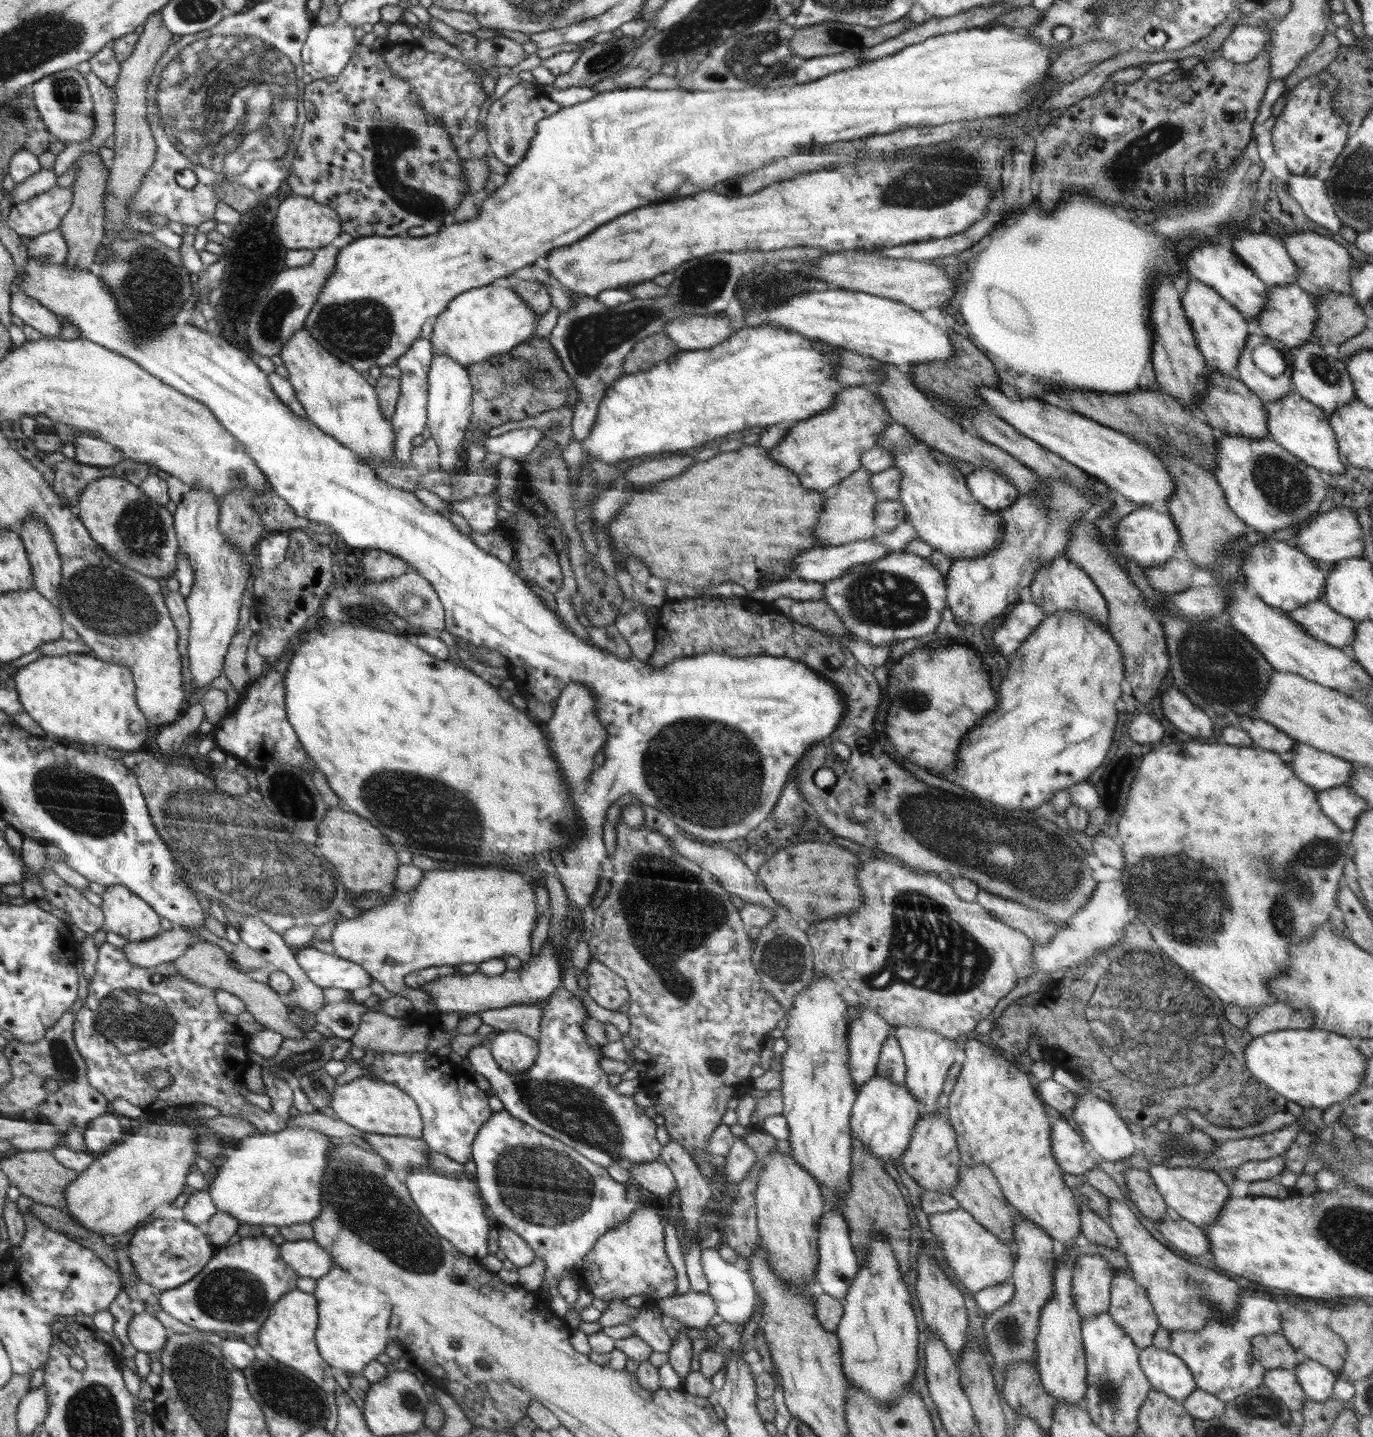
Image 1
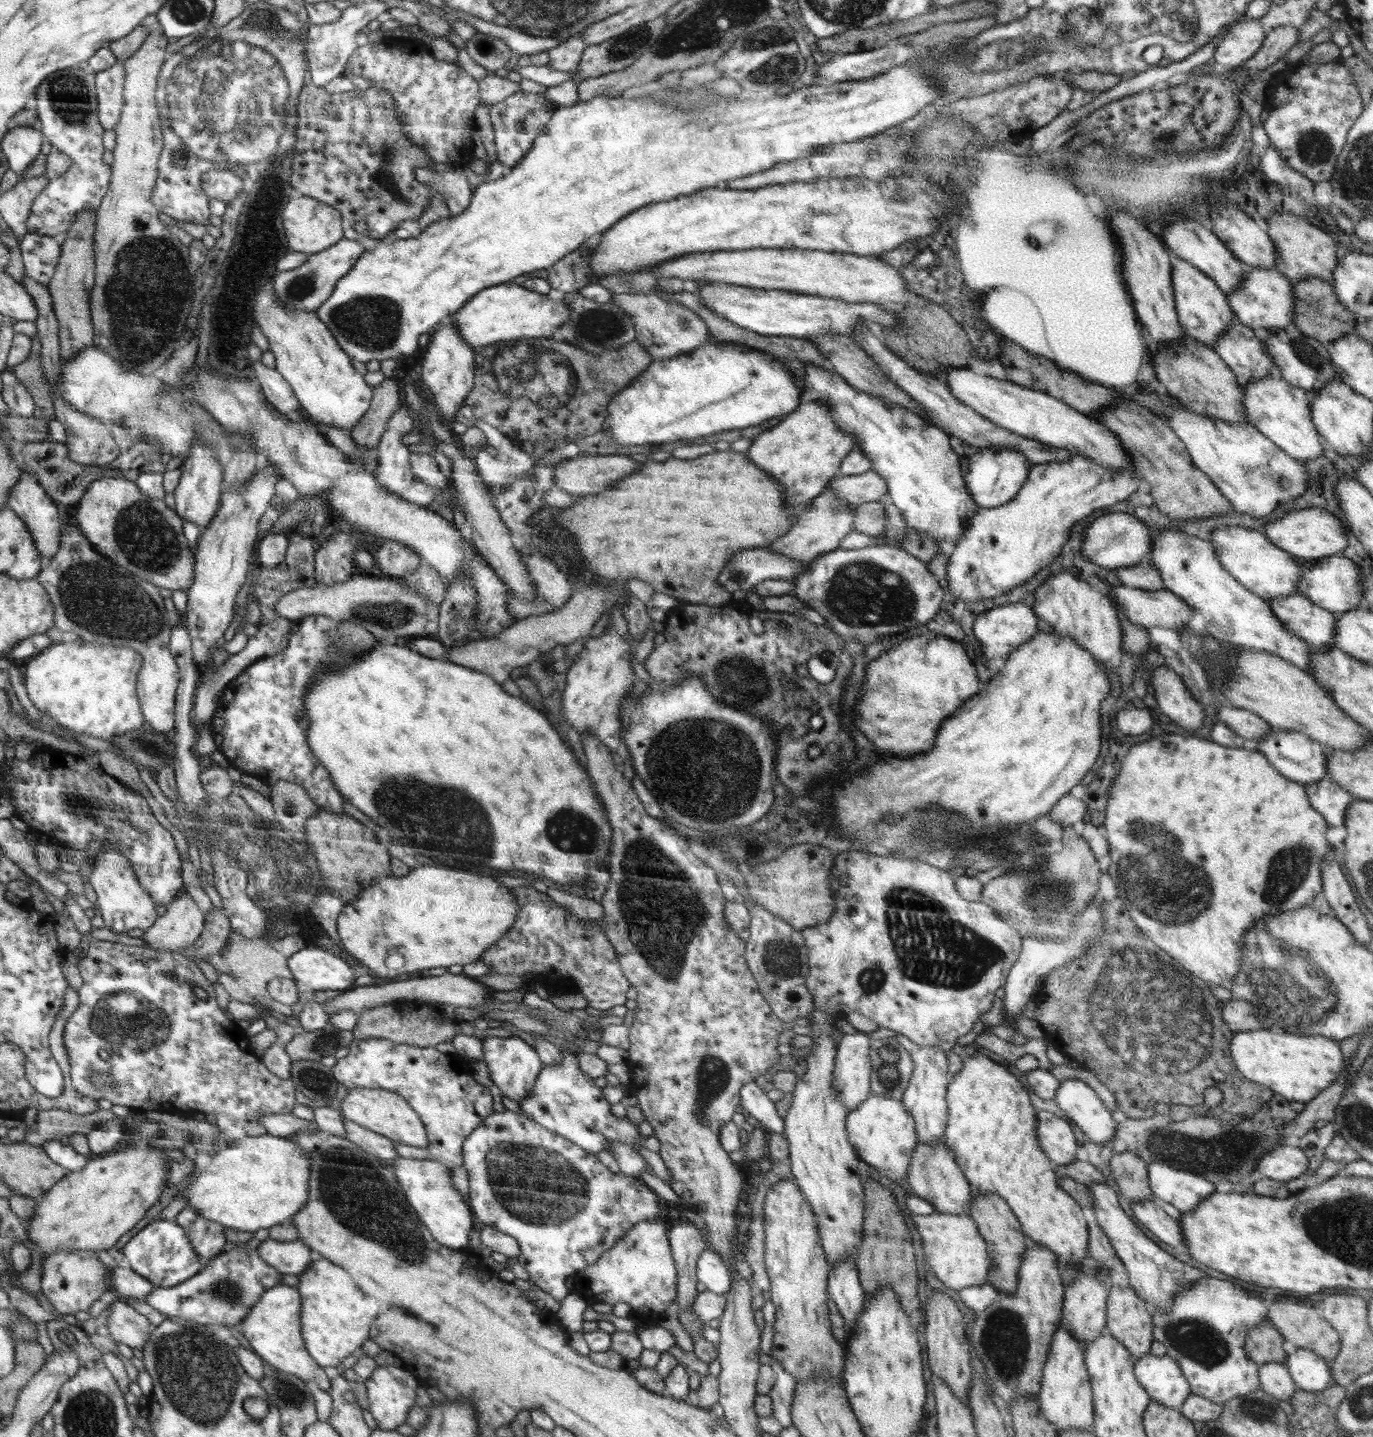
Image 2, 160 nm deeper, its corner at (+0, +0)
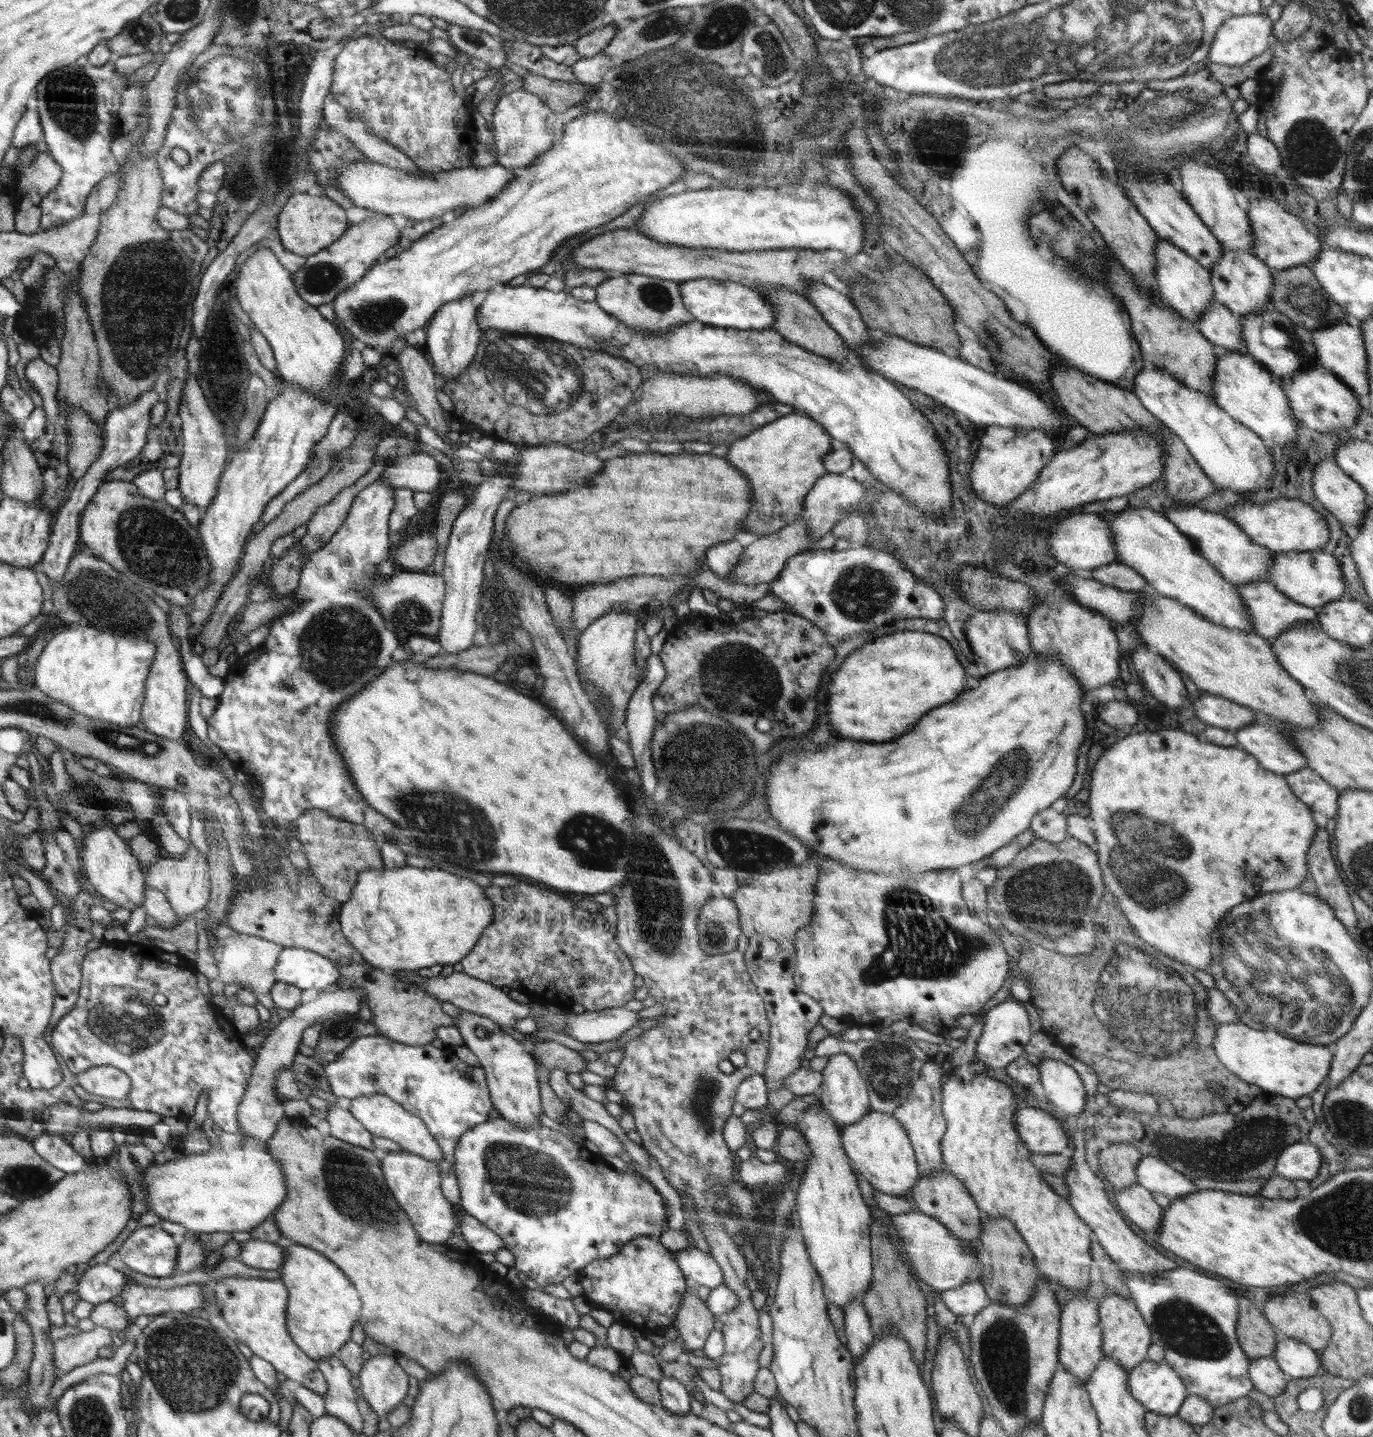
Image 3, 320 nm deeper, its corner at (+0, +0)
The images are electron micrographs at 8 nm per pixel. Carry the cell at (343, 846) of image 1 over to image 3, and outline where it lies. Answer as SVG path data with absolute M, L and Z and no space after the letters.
M320 809L305 811L296 820L297 839L301 850L309 862L314 876L323 884L326 894L344 904L357 884L358 875L368 869L384 869L380 848L372 840L365 826L350 821L334 818L330 813Z

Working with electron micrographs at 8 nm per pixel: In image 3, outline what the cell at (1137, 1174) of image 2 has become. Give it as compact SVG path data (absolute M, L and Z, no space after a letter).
M1114 1142L1098 1152L1100 1170L1117 1191L1137 1183L1136 1166L1142 1158L1142 1152L1128 1142Z

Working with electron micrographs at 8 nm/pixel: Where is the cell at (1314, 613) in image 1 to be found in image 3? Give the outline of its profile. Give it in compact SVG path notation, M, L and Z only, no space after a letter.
M1256 581L1255 583L1244 583L1236 585L1237 591L1247 608L1249 619L1253 630L1258 636L1265 638L1272 643L1282 631L1290 628L1296 623L1317 623L1317 612L1315 608L1298 604L1297 601L1282 594L1275 586L1268 581Z

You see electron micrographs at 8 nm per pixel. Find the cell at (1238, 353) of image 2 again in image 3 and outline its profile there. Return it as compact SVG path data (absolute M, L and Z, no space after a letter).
M1216 300L1200 316L1199 331L1223 352L1248 353L1243 342L1241 316Z

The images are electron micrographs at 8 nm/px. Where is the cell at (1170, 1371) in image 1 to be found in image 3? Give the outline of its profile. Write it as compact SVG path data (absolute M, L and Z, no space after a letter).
M1145 1359L1127 1377L1130 1394L1147 1412L1174 1416L1188 1396L1182 1379L1165 1361Z

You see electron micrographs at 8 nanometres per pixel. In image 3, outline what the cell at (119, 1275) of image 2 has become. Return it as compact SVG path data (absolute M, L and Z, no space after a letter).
M98 1264L86 1271L77 1282L77 1294L80 1299L97 1305L114 1300L126 1283L136 1281L112 1266Z

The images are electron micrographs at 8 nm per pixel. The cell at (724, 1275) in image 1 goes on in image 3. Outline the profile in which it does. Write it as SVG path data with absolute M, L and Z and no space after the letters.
M692 1246L674 1252L674 1257L684 1277L693 1285L713 1289L724 1284L722 1270L710 1253L704 1253Z

